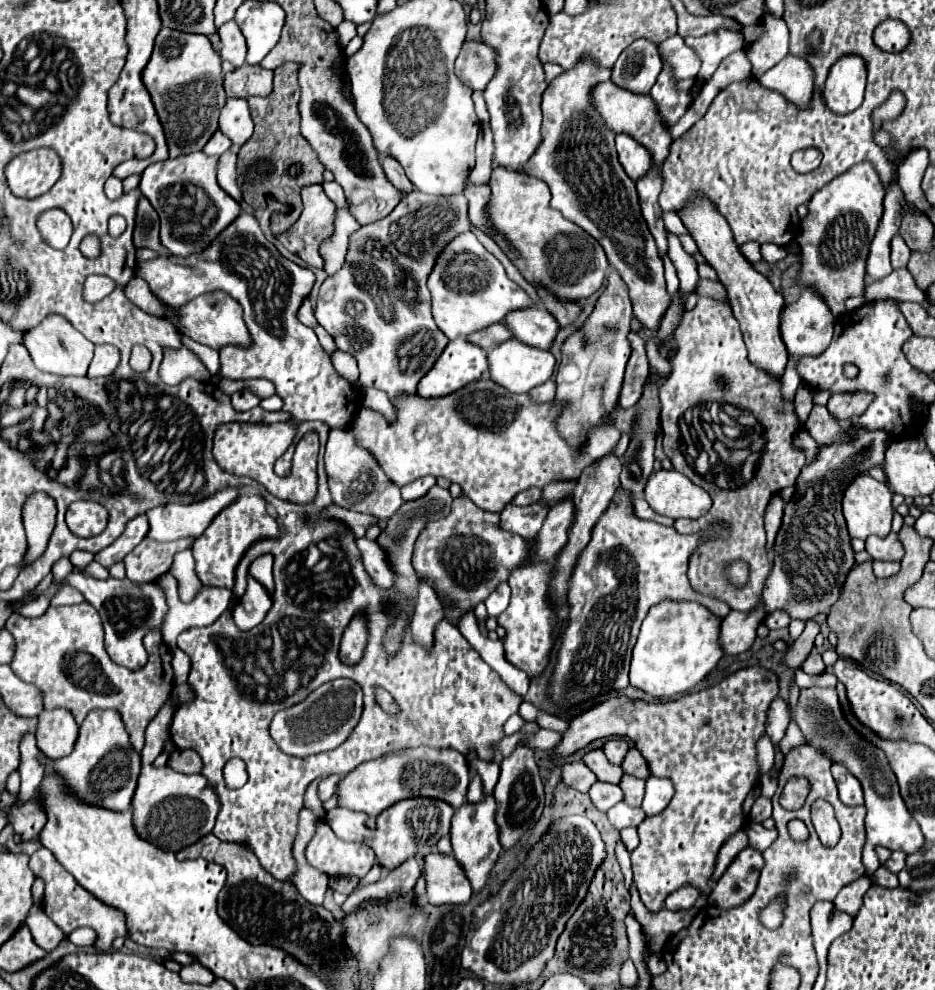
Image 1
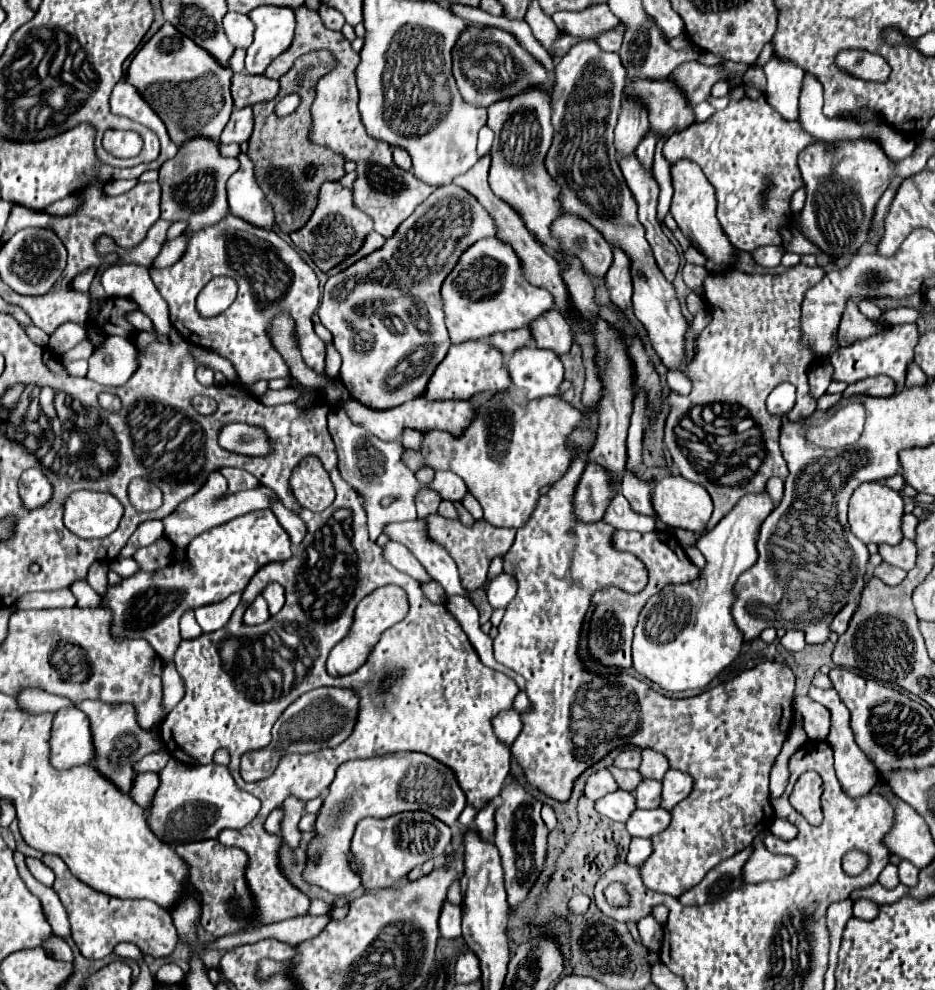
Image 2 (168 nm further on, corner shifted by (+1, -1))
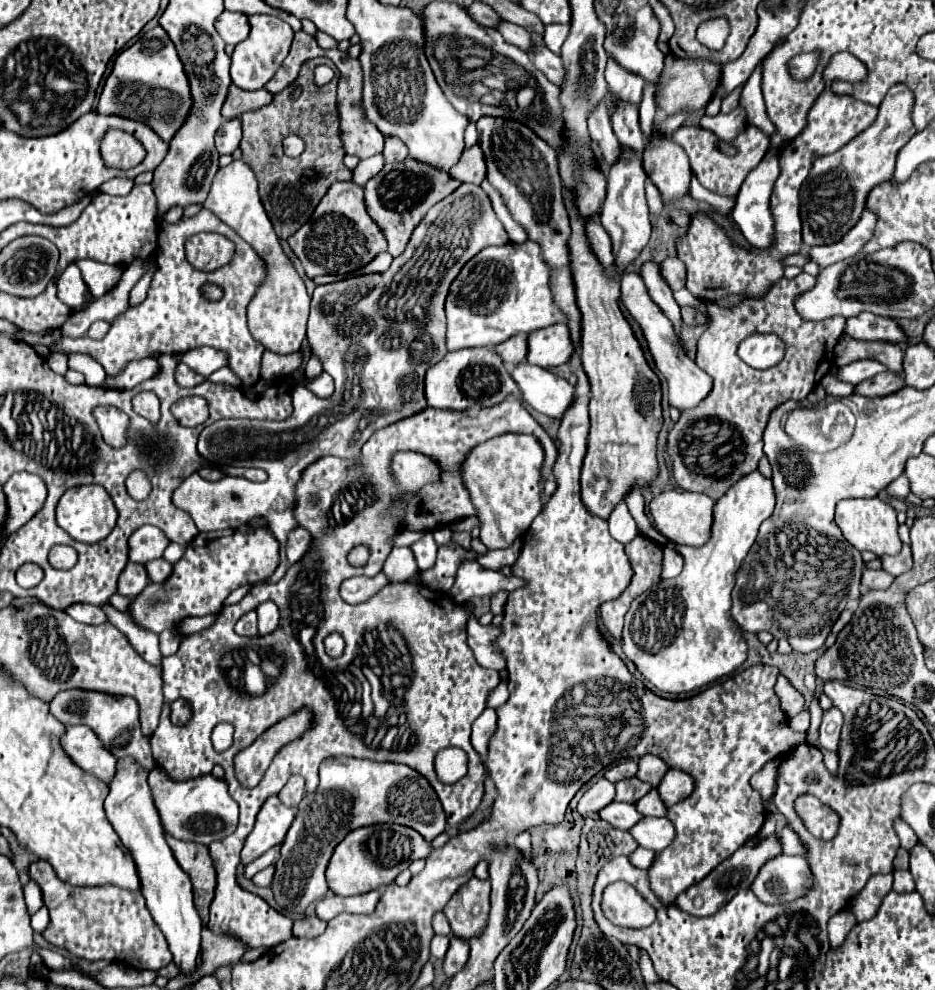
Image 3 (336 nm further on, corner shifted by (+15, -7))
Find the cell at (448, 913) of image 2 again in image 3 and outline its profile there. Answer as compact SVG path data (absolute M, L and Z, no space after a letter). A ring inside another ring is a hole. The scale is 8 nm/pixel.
M435 935L435 937L431 939L431 955L433 955L433 957L443 959L447 947L449 947L449 937L445 937L445 935Z

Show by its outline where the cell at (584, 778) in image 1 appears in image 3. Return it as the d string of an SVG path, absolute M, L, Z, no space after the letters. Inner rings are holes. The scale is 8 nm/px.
M599 779L597 783L593 783L585 795L579 799L577 803L577 811L581 815L587 815L587 813L595 813L599 809L603 809L605 805L609 805L615 797L615 787L613 783L609 783L607 779Z

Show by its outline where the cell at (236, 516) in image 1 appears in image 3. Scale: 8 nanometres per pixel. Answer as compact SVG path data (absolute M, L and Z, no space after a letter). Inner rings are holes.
M241 527L219 533L199 533L173 565L173 575L165 583L149 583L141 595L131 599L129 615L147 631L159 635L163 629L173 629L177 623L191 615L209 615L223 609L223 601L231 591L263 581L279 567L279 543L265 527Z

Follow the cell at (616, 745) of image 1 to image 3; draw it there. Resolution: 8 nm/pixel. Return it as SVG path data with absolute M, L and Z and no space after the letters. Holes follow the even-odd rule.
M625 759L617 762L613 767L609 767L605 771L605 779L615 783L615 781L621 781L621 779L627 779L627 777L633 777L637 771L637 761L632 759Z

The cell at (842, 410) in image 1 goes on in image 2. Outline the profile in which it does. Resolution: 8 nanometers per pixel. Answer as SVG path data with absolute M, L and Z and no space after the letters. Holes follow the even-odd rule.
M877 375L877 377L867 377L863 381L851 383L843 395L871 395L871 397L889 397L895 393L895 381L887 375Z

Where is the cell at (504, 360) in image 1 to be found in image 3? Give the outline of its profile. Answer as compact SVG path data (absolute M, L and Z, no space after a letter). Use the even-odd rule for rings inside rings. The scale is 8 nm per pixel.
M527 361L519 363L511 371L511 375L525 403L529 403L535 411L547 417L553 419L563 417L565 409L573 399L573 385L569 385L565 379L553 375L543 367L529 365Z

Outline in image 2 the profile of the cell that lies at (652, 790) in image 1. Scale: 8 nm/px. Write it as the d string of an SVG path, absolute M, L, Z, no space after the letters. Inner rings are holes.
M669 769L663 779L663 805L665 809L673 809L679 801L683 801L693 789L693 779L685 771Z

